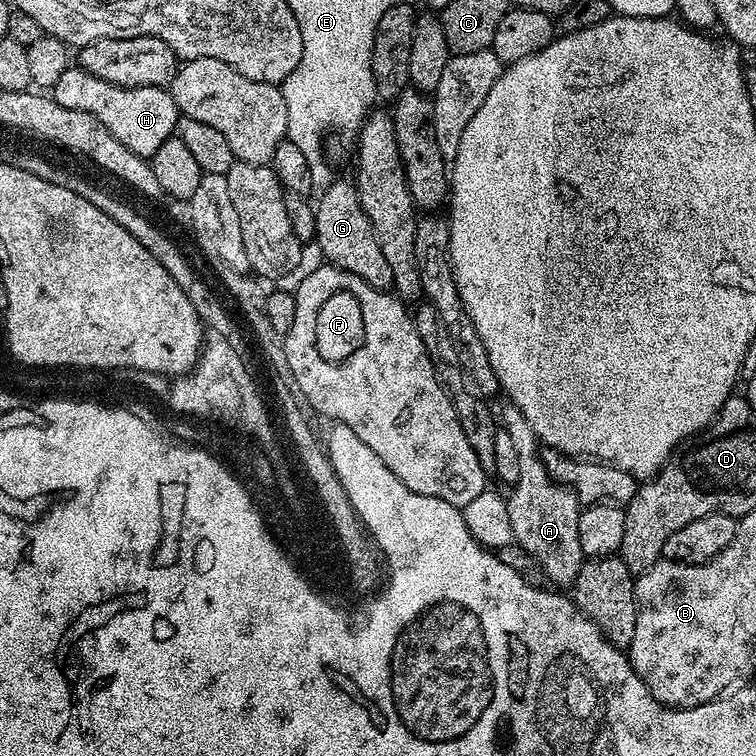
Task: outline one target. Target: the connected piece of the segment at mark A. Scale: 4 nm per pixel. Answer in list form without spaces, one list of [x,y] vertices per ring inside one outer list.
[[[508,402],[505,405],[500,416],[498,412],[498,420],[503,432],[510,434],[510,443],[518,454],[520,471],[518,482],[511,485],[509,492],[512,493],[506,496],[513,541],[537,560],[545,572],[546,581],[571,585],[586,559],[582,542],[578,542],[578,518],[582,505],[575,492],[559,484],[540,461],[538,441],[530,422],[526,422],[515,404]]]

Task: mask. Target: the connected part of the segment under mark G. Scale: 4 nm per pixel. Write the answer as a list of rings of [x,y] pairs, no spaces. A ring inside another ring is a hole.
[[[340,178],[333,179],[332,184],[322,196],[315,201],[316,210],[316,238],[315,247],[320,247],[320,252],[325,256],[327,263],[334,268],[341,268],[350,274],[354,274],[358,278],[362,278],[362,282],[366,282],[375,288],[385,290],[392,288],[392,275],[390,274],[390,265],[386,262],[386,257],[382,255],[382,249],[378,247],[378,238],[374,238],[374,230],[370,226],[370,218],[366,218],[366,214],[360,205],[360,199],[356,193],[355,183],[348,184]]]

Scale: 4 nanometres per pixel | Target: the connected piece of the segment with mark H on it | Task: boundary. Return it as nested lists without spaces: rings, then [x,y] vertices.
[[[70,66],[58,82],[50,90],[51,98],[58,106],[66,106],[66,110],[82,110],[86,114],[94,114],[126,150],[134,150],[134,154],[150,158],[169,140],[176,131],[178,113],[171,91],[163,88],[123,88],[110,82],[102,82],[102,78],[94,78],[84,68]]]

